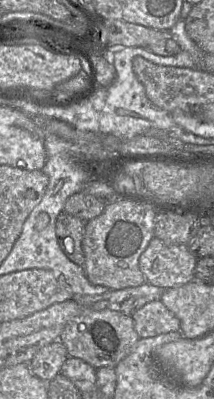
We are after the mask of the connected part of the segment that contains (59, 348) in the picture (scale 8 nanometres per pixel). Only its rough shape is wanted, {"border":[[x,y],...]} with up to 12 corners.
{"border":[[55,341],[41,348],[29,362],[36,377],[48,383],[67,358]]}

